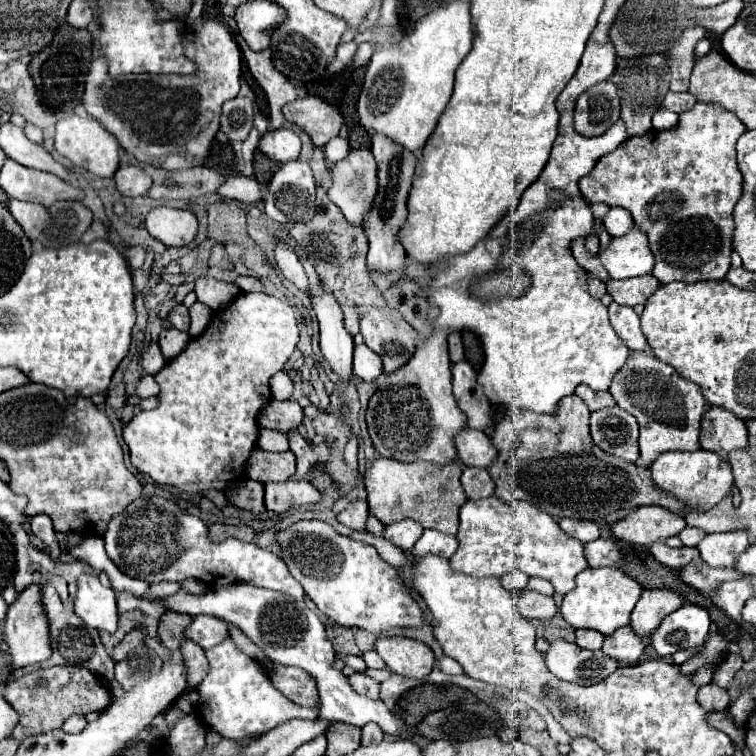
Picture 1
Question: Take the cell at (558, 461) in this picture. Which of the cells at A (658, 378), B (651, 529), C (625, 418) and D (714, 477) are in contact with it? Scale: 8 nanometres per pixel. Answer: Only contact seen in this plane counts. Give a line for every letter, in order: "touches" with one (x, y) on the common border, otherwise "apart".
A: touches (641, 466)
B: touches (658, 505)
C: touches (601, 448)
D: touches (666, 493)

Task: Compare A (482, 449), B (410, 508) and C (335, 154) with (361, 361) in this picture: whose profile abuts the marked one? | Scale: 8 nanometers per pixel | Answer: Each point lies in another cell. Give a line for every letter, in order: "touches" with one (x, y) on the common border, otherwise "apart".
A: apart
B: apart
C: apart

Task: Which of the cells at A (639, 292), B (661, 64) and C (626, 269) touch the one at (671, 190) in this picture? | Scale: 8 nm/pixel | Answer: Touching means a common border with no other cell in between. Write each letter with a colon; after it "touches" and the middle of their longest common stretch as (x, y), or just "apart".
A: touches (656, 278)
B: touches (641, 135)
C: touches (649, 244)

